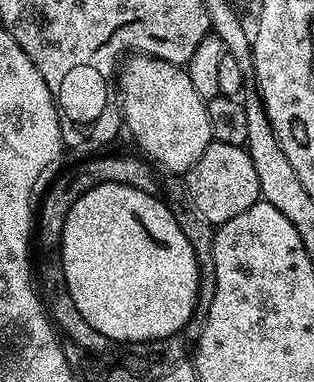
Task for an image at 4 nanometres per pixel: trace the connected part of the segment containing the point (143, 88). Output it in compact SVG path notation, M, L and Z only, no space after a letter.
M136 53L118 71L117 93L126 129L131 129L136 144L156 167L164 166L168 175L183 176L201 160L201 152L213 141L207 104L197 96L183 66Z

